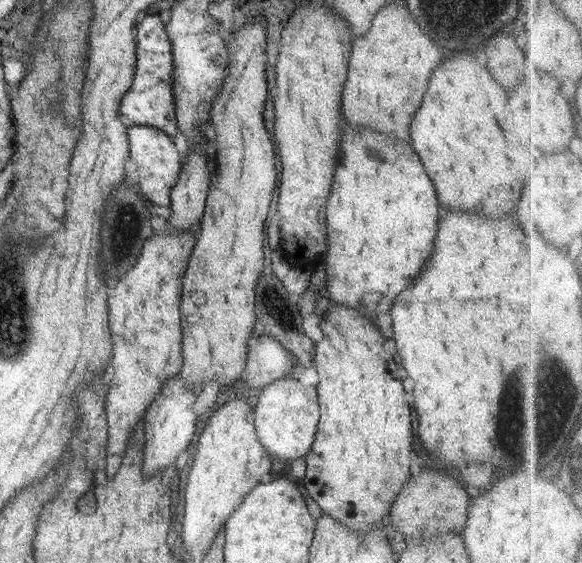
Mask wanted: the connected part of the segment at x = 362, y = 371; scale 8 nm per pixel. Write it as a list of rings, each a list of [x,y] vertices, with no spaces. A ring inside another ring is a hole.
[[[332,302],[319,322],[319,329],[323,339],[316,343],[313,363],[320,378],[316,386],[320,419],[315,441],[304,456],[304,490],[321,507],[322,513],[341,521],[347,529],[375,529],[390,516],[395,495],[410,477],[408,468],[413,456],[413,414],[412,405],[405,400],[407,392],[403,389],[403,372],[399,374],[399,364],[385,349],[383,344],[388,339],[381,334],[380,328],[374,320],[362,316],[355,308]]]

